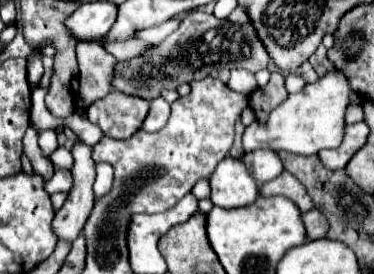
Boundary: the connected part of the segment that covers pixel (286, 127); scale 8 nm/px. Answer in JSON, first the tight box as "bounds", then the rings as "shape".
{"bounds":[244,70,350,156],"shape":[[[338,70],[322,76],[320,80],[312,82],[308,88],[296,94],[288,94],[286,102],[282,102],[278,108],[270,112],[270,126],[252,122],[244,134],[244,150],[274,150],[274,152],[290,152],[300,156],[312,156],[318,154],[324,148],[336,148],[342,142],[344,134],[344,110],[348,106],[348,94],[350,84],[346,82],[346,76]]]}

